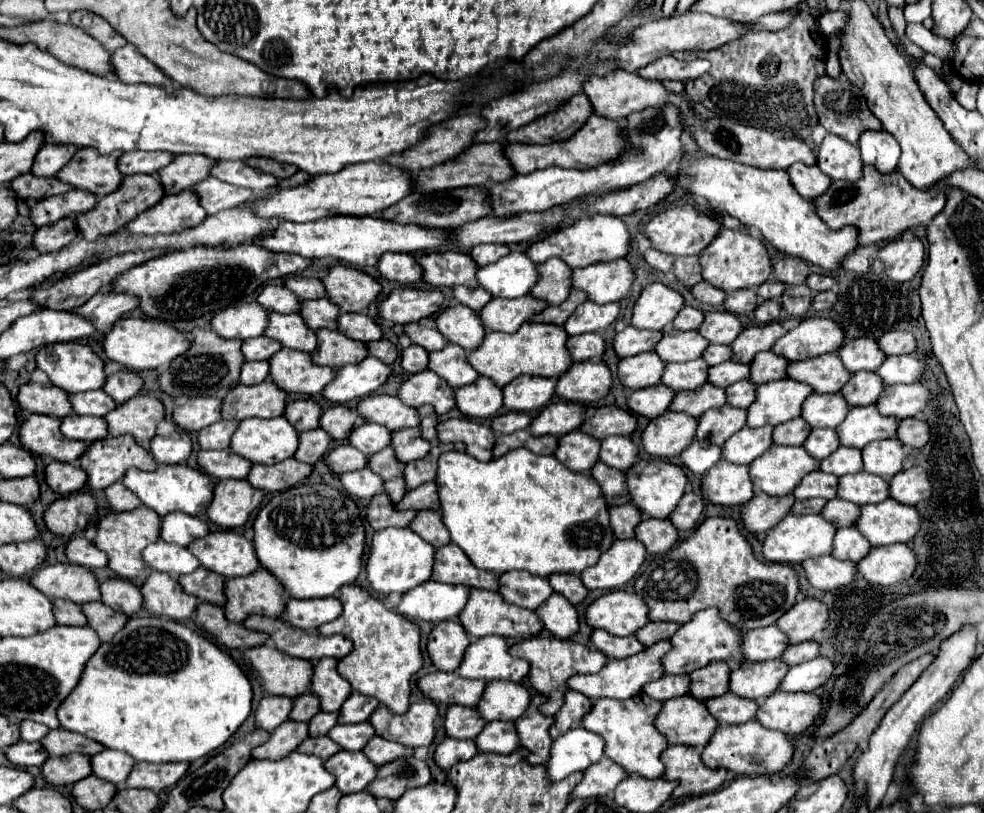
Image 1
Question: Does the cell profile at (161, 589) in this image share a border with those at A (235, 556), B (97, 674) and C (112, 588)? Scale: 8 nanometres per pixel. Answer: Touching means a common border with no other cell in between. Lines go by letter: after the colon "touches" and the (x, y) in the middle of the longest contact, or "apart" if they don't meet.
A: apart
B: touches (169, 618)
C: touches (142, 598)

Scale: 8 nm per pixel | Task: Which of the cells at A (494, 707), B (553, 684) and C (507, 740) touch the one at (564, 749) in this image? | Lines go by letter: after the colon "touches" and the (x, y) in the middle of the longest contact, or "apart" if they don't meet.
A: apart
B: apart
C: apart

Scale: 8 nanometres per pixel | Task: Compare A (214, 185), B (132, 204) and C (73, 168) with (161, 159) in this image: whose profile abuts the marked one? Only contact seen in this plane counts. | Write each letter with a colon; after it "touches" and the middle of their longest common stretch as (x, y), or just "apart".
A: apart
B: touches (141, 173)
C: touches (118, 166)

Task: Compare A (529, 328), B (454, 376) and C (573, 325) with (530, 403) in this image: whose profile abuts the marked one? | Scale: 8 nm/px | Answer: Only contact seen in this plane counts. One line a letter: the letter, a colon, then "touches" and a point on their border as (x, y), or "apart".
A: touches (530, 375)
B: apart
C: apart

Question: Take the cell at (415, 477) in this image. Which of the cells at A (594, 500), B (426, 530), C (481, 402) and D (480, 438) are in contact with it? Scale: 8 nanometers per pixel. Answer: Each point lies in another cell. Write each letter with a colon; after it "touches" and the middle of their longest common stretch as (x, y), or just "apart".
A: touches (439, 455)
B: apart
C: apart
D: touches (453, 442)

